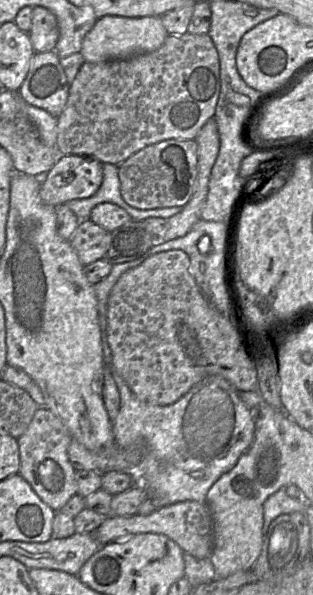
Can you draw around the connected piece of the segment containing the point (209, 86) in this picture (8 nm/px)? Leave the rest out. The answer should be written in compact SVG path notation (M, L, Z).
M188 31L181 35L168 35L164 44L156 51L141 54L129 59L109 60L100 63L85 62L70 86L65 108L57 118L57 148L64 155L79 155L98 160L102 164L120 165L133 154L155 143L169 140L195 139L208 119L214 116L220 94L220 62L217 49L208 34L192 34Z

